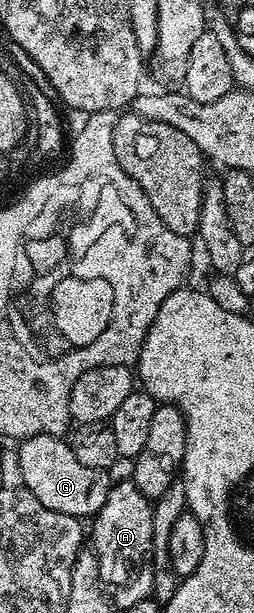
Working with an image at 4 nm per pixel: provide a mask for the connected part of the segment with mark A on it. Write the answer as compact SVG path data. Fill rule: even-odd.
M130 478L113 483L102 510L91 521L92 528L90 524L90 548L98 560L112 562L112 566L120 560L144 560L144 576L152 573L152 505Z

